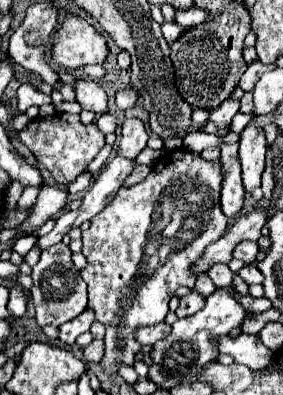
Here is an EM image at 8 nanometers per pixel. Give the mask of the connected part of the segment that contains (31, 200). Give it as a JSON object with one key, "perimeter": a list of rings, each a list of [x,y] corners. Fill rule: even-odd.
{"perimeter":[[[28,187],[24,188],[21,197],[18,200],[18,209],[27,209],[33,206],[39,194],[39,188]]]}

